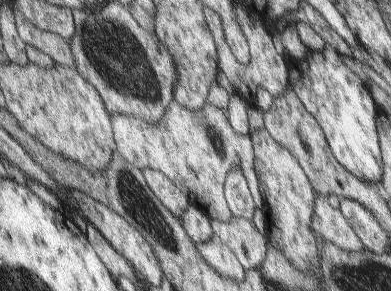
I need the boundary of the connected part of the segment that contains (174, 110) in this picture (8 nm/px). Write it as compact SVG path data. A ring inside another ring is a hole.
M173 101L158 125L126 114L112 114L117 151L134 167L141 170L160 170L190 197L212 220L232 222L235 217L226 203L224 187L234 168L224 157L220 137L208 127L202 110L192 111Z

